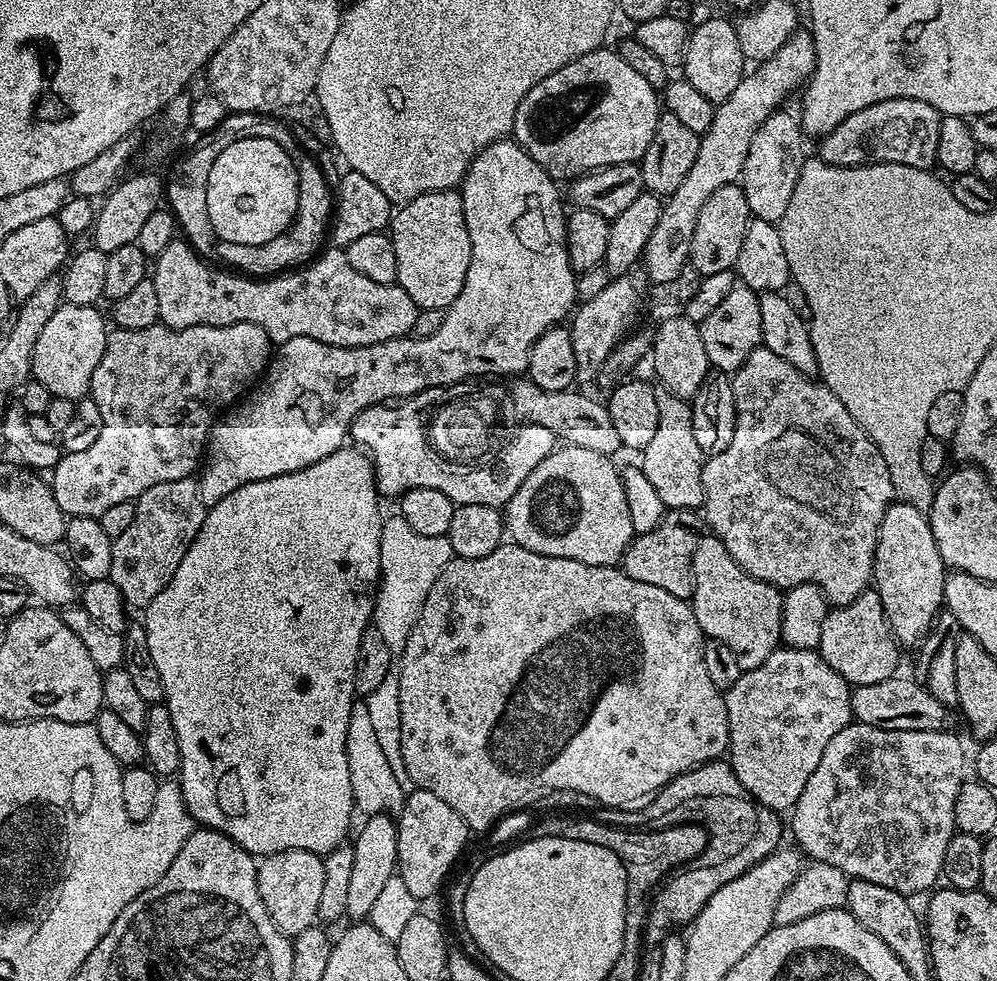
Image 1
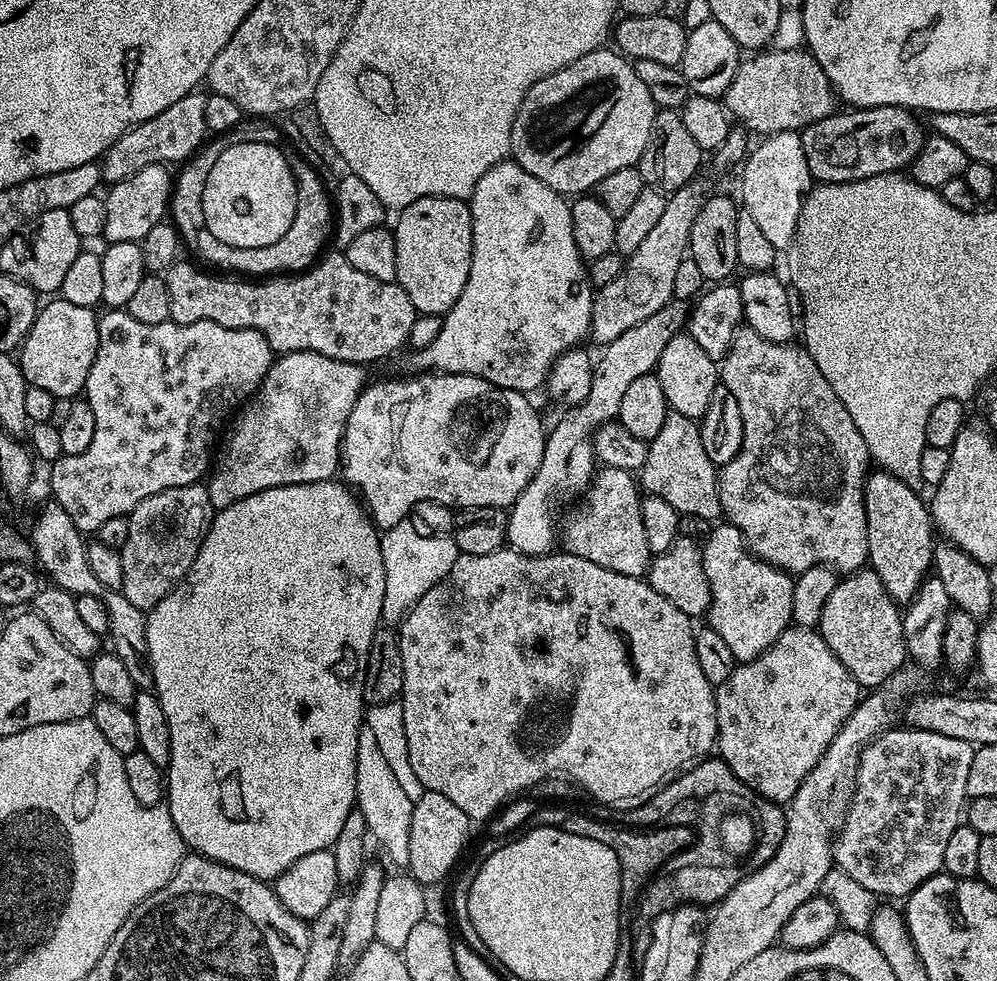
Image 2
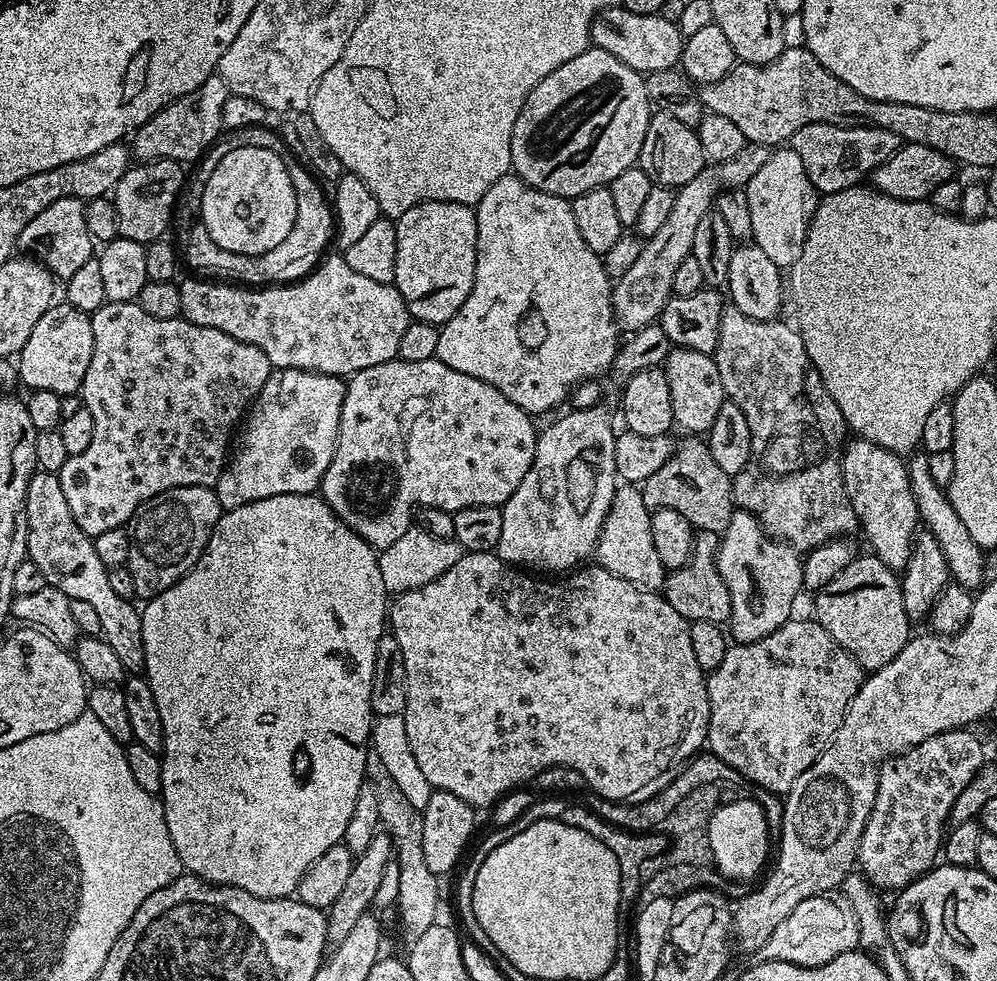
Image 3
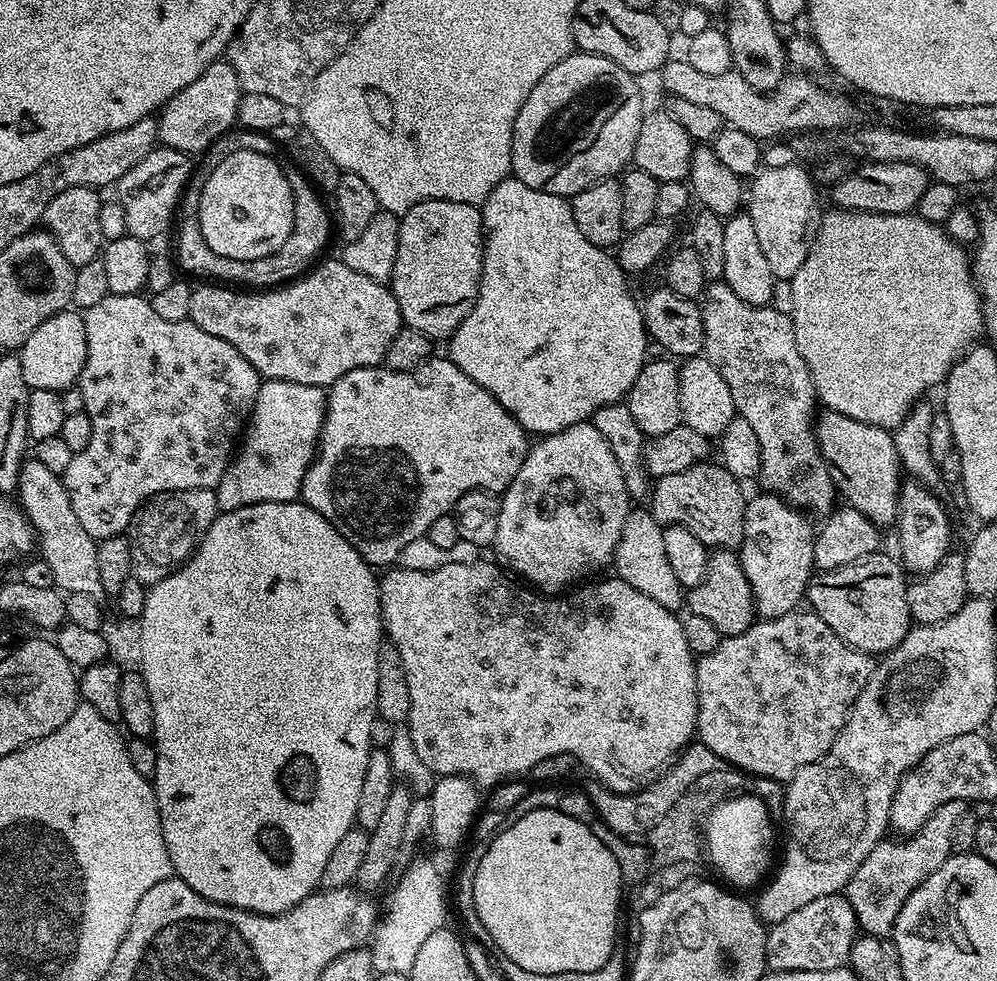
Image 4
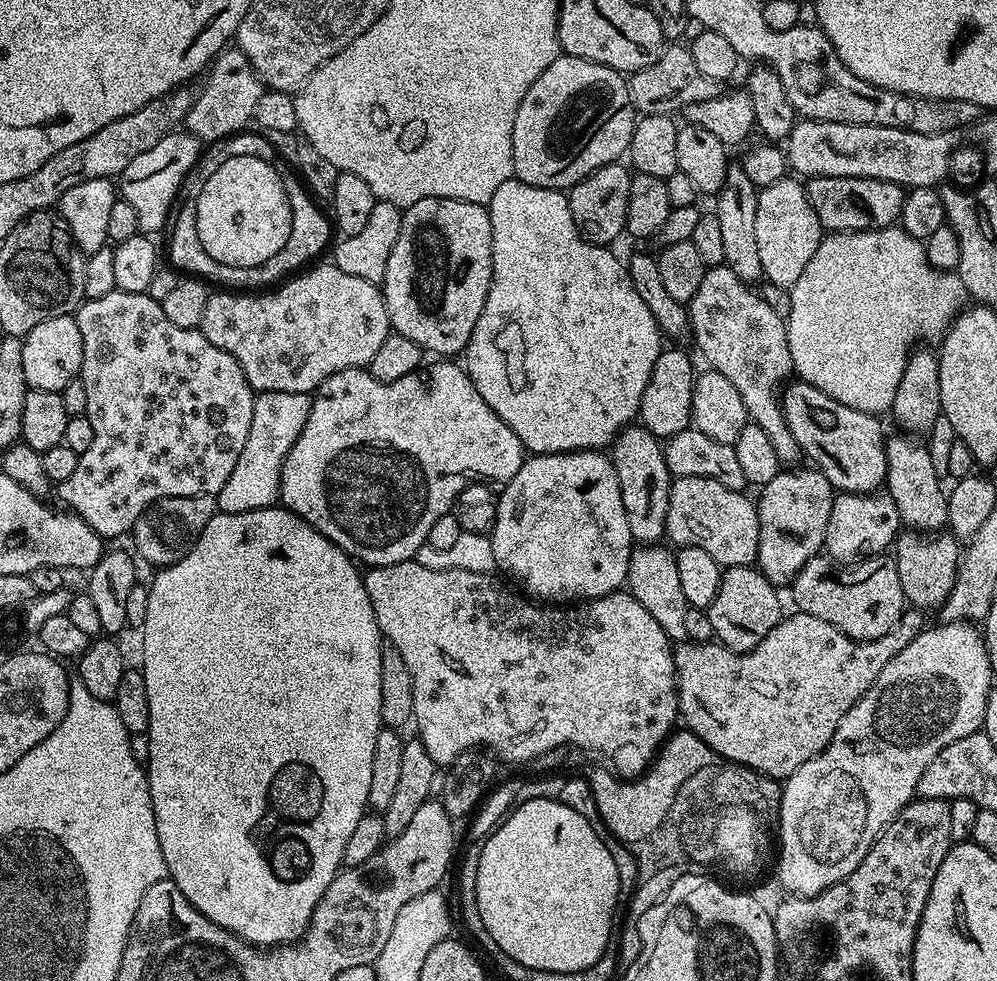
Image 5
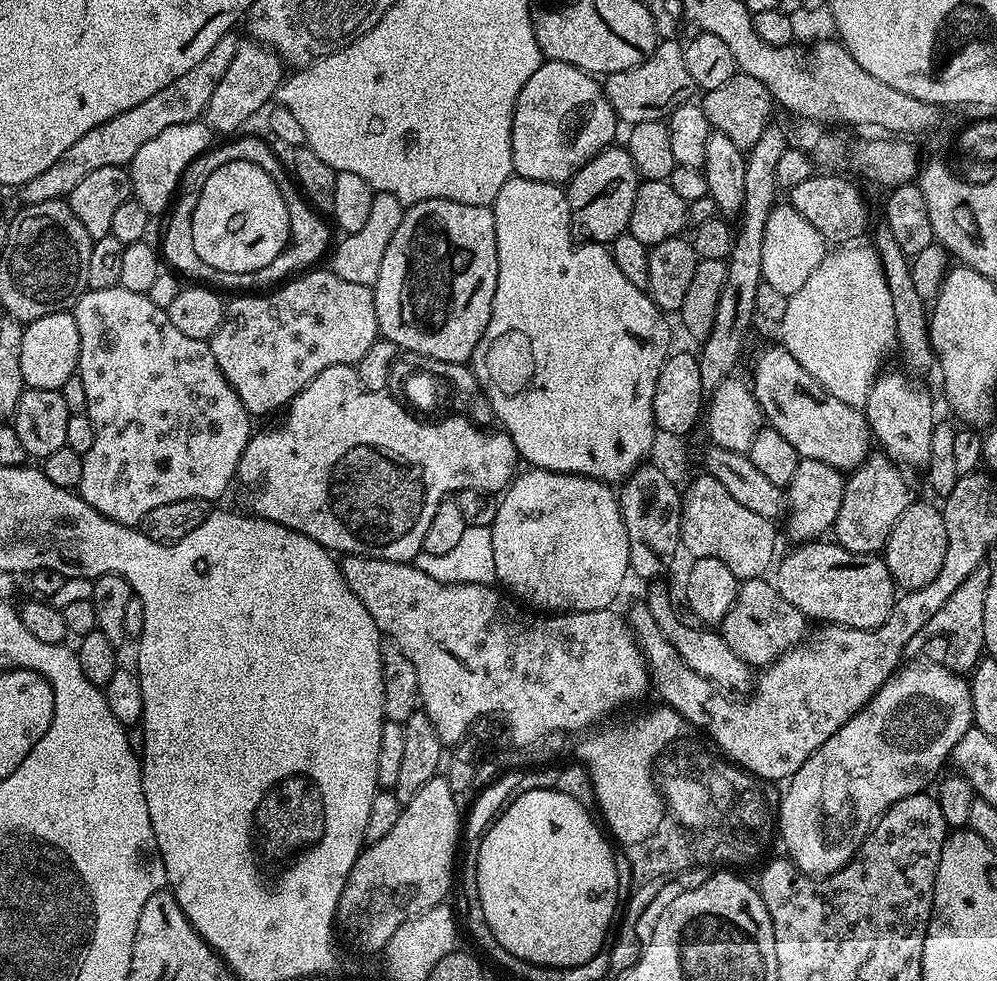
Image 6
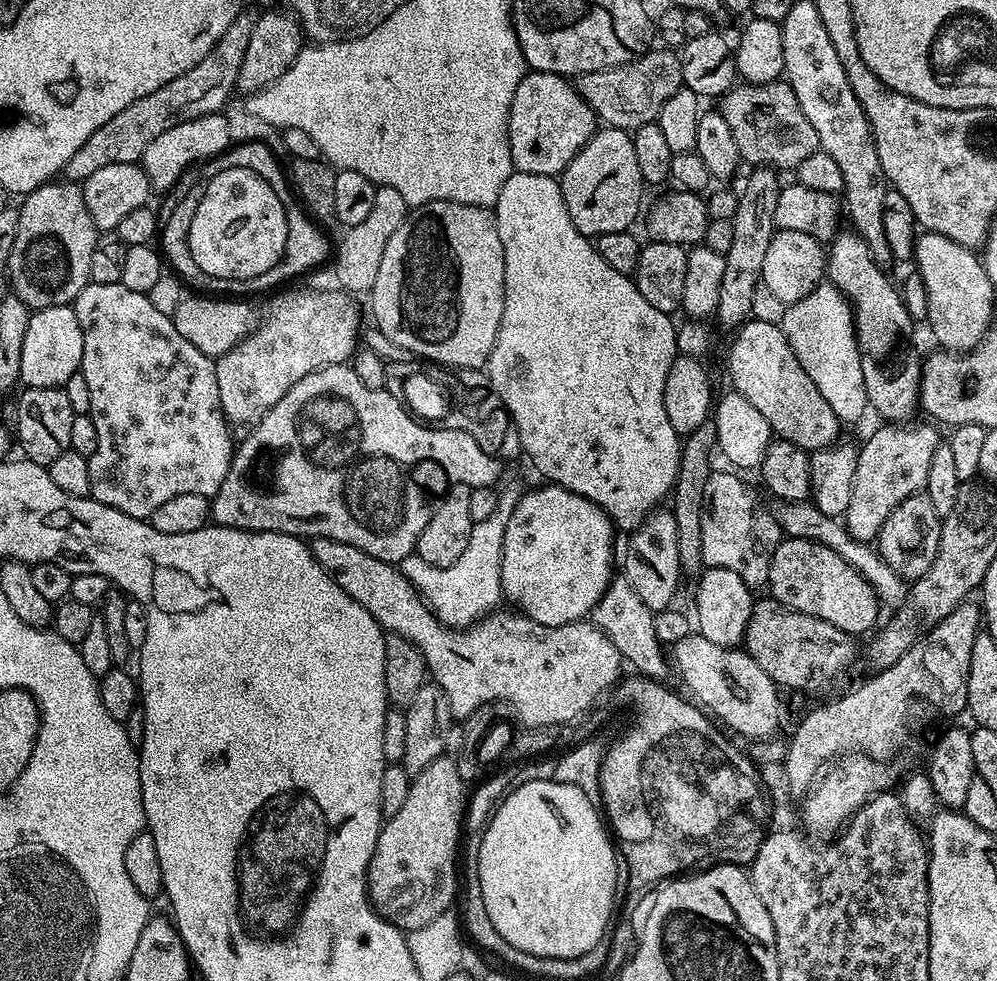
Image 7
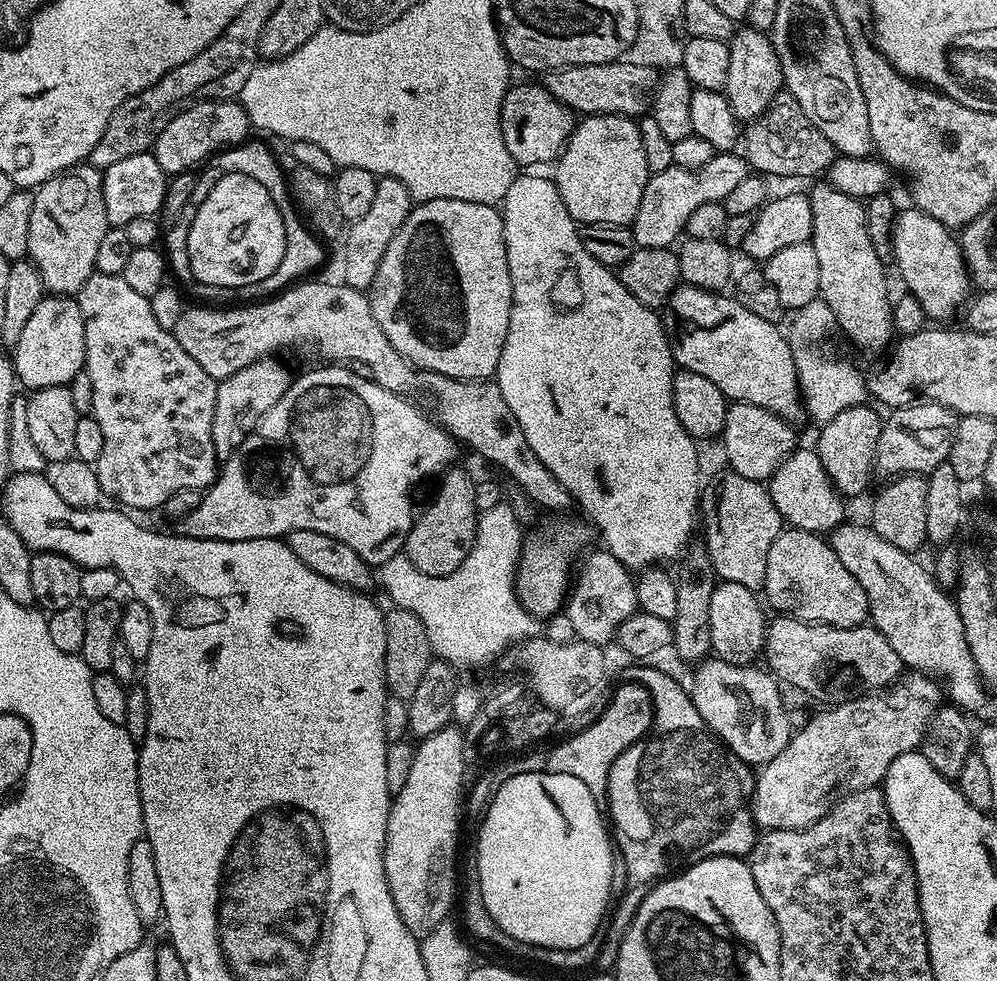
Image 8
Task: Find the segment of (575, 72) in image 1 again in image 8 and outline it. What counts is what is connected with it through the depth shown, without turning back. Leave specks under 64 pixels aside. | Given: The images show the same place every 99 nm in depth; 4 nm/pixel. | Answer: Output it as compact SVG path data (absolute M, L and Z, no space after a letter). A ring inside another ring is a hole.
M513 83L504 95L500 117L502 142L506 142L506 150L510 150L510 154L520 166L548 163L551 165L563 152L574 127L573 113L539 83Z

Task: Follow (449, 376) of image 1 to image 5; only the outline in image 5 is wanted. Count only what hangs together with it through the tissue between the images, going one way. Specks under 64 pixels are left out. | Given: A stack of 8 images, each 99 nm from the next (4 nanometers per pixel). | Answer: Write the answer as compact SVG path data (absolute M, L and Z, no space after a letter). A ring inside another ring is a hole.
M513 178L502 182L502 186L494 190L494 198L486 207L490 214L492 231L492 281L490 290L486 294L486 306L482 314L478 314L474 334L462 353L463 367L474 382L478 394L486 398L490 410L494 410L494 414L498 414L498 418L502 418L502 422L506 422L510 430L514 430L514 434L518 434L518 438L529 453L587 452L607 449L616 435L640 415L642 390L646 390L646 382L650 382L650 370L654 370L654 362L658 362L662 351L662 343L660 344L662 333L658 322L654 322L654 314L650 314L650 309L646 307L646 302L642 302L638 290L634 290L634 282L630 282L625 261L619 260L611 252L613 250L611 247L592 244L581 236L570 214L567 195L563 191L530 186ZM261 392L256 396L254 418L250 418L250 434L246 434L246 446L242 454L238 454L238 462L234 465L234 470L230 470L230 478L226 478L226 486L222 486L222 490L215 495L219 511L226 514L242 514L246 510L271 508L279 501L280 479L282 478L282 466L286 462L286 454L290 454L294 442L298 442L311 409L312 396L306 392L302 394Z

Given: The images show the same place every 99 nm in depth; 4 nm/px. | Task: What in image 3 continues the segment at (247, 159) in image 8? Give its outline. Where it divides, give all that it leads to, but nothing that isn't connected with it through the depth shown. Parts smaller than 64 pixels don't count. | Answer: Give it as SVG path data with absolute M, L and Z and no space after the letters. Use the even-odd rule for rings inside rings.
M268 126L243 128L225 135L200 157L195 168L196 173L193 176L191 173L190 179L187 181L186 191L182 196L182 207L174 220L175 227L180 227L181 241L179 240L179 243L182 245L183 263L187 267L189 264L196 271L193 273L207 274L209 277L219 278L224 282L239 282L244 286L275 286L285 282L295 282L309 275L312 269L320 263L325 253L329 251L330 241L334 236L334 209L330 203L329 193L324 193L325 185L316 179L310 169L293 152L285 150L283 140L273 129L271 132ZM242 146L262 146L266 150L279 152L282 162L286 162L286 174L290 174L290 182L294 182L296 191L296 217L294 226L290 226L290 234L286 234L286 238L282 238L282 242L278 242L278 246L274 246L274 250L266 250L266 254L257 256L234 254L222 250L218 246L218 242L214 242L214 238L210 238L210 234L205 230L203 224L194 223L194 217L200 210L202 190L206 186L206 181L210 179L210 174L214 174L214 166L218 166L218 162L222 162L222 158L227 152L238 150Z

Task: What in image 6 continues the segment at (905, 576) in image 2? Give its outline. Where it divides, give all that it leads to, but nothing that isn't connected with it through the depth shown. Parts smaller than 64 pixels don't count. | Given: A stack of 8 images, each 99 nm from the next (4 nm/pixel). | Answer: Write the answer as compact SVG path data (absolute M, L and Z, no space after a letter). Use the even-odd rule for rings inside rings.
M782 346L764 348L757 354L750 387L761 412L764 413L765 421L774 430L778 430L778 434L782 434L782 438L786 438L790 446L794 446L801 458L826 462L826 466L834 466L848 474L869 456L870 433L868 419L864 417L863 411L846 406L846 402L838 402L838 398L834 398L834 394L827 392L817 380L810 378L810 374L806 374L806 370L798 366L798 358L794 358L794 354L790 354Z

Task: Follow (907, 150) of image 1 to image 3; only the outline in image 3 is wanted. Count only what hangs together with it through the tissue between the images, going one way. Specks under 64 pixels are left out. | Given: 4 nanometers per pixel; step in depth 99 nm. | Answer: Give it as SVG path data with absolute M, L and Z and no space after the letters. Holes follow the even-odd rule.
M811 123L794 133L788 141L809 175L819 195L838 193L839 190L857 187L871 172L893 156L901 146L900 136L884 127L860 125L836 127L832 123Z

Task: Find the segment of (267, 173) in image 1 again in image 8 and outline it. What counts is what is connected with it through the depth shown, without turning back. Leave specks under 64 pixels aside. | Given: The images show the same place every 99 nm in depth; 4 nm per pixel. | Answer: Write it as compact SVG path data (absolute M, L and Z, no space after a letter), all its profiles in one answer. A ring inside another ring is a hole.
M237 172L223 173L214 182L214 190L206 194L202 206L198 206L198 214L194 214L194 222L188 235L188 257L192 279L206 282L206 286L250 286L254 282L262 282L270 278L278 270L282 262L282 254L286 250L286 230L284 219L270 194L266 194L266 186L262 182L254 182L254 178L246 178L246 174Z

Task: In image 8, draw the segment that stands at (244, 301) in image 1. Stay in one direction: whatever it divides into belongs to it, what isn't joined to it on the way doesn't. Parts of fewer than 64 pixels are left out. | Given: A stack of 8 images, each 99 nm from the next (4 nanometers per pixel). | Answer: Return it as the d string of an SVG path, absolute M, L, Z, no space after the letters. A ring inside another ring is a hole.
M276 358L256 360L250 366L238 370L238 374L230 374L230 378L219 381L216 385L216 401L214 402L214 422L212 423L212 441L217 457L227 458L242 446L242 442L256 428L261 418L286 394L290 383L288 368Z

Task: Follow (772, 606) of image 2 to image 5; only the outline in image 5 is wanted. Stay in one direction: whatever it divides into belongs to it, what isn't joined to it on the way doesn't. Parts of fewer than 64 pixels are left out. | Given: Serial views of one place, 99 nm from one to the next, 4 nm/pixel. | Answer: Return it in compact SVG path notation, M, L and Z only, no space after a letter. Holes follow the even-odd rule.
M796 466L791 470L782 470L774 478L770 478L770 482L766 482L759 489L760 500L755 501L758 522L760 523L756 564L760 573L771 584L777 586L791 585L802 570L802 566L806 566L806 562L810 558L821 555L824 539L826 538L826 522L830 522L830 506L834 495L832 483L821 472L816 471L815 467L800 467Z

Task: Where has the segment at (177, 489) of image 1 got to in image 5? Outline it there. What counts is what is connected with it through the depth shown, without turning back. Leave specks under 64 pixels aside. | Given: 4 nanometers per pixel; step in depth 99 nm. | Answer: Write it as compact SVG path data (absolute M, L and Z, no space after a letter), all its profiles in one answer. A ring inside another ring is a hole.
M164 496L136 519L136 526L130 533L130 539L136 543L135 555L141 561L156 564L157 569L176 563L192 549L206 522L210 522L217 511L215 496Z

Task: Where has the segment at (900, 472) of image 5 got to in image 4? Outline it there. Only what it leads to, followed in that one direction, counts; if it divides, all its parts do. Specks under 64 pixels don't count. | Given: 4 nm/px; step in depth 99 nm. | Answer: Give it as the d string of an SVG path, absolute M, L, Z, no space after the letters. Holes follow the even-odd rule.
M908 480L900 485L898 510L894 531L900 539L898 559L908 574L923 574L934 570L953 551L952 524L947 512L939 504L937 493L930 491L916 480Z

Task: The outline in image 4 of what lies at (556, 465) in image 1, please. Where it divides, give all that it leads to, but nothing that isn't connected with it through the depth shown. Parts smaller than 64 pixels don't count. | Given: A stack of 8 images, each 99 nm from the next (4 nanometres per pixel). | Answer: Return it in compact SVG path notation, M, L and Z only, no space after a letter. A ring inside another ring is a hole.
M629 511L620 541L614 557L615 575L621 580L630 582L634 590L642 590L646 598L654 598L658 606L666 606L673 610L679 609L685 603L686 590L678 582L678 577L666 559L666 546L662 543L664 528L652 517L651 511Z

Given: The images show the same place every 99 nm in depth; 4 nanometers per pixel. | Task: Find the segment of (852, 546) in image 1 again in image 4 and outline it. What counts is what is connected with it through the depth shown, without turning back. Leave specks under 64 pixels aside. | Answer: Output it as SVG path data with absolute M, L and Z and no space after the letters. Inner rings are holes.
M712 282L702 293L702 322L703 355L708 357L718 374L726 378L726 386L730 386L730 398L734 398L736 415L750 422L754 435L758 437L758 446L762 448L759 487L765 492L781 496L793 508L821 514L833 511L838 504L838 493L816 441L814 421L818 415L818 401L812 372L806 366L802 354L798 354L792 317L779 313L771 306L750 306L742 302L742 298L738 298L738 294L734 294L728 284Z

